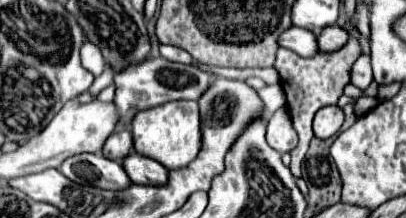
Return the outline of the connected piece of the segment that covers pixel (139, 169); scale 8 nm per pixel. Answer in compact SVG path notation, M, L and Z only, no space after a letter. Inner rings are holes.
M136 151L124 157L122 167L132 183L166 183L166 169L158 161Z

